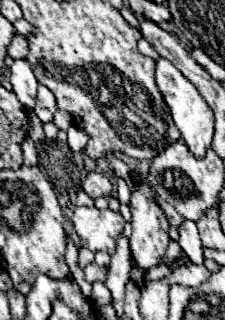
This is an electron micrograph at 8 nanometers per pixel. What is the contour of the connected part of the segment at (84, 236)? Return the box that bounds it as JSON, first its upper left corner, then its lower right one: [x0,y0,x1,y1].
[74,207,125,255]

